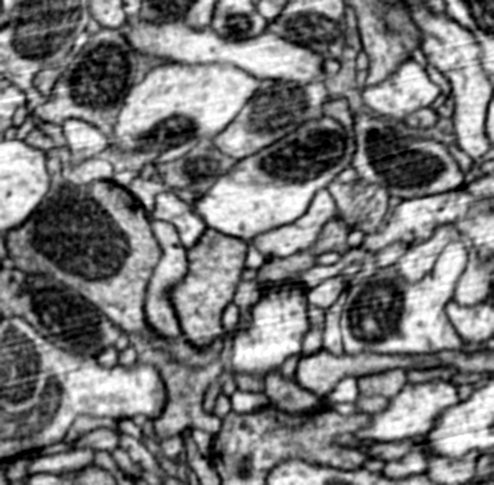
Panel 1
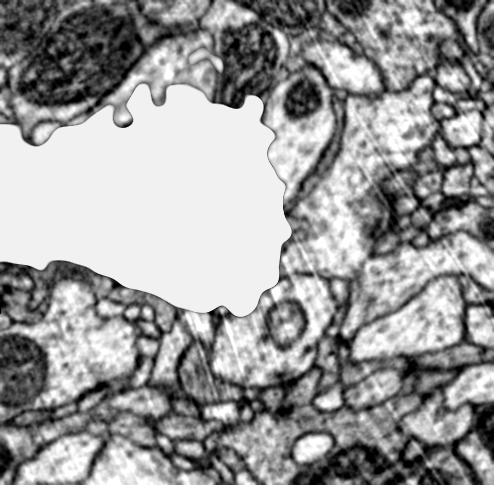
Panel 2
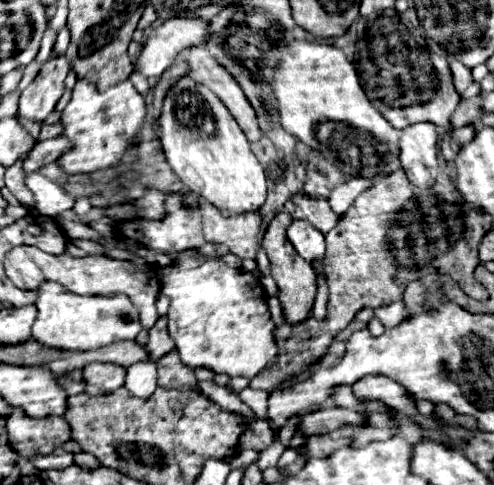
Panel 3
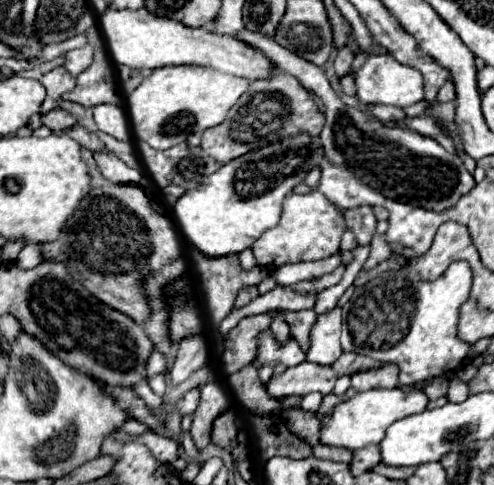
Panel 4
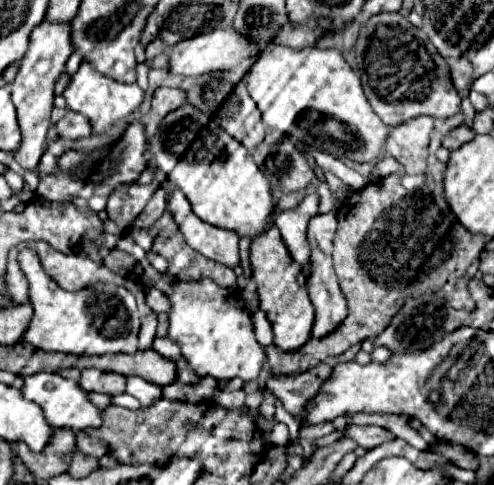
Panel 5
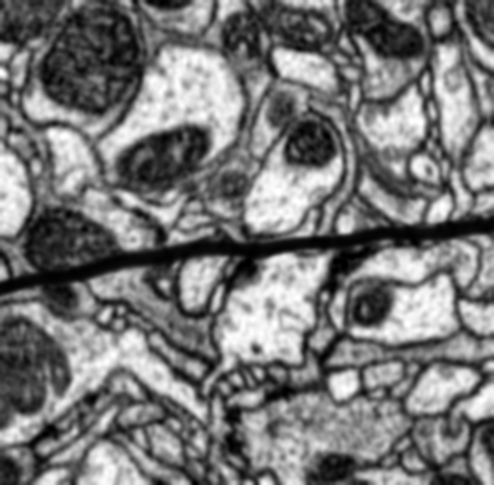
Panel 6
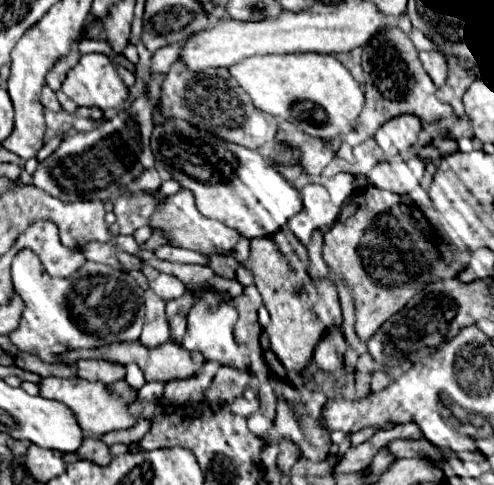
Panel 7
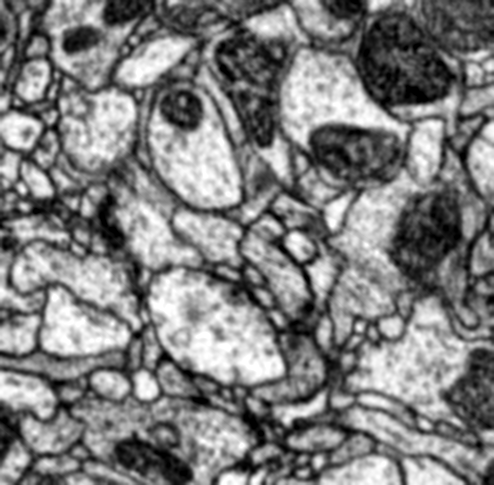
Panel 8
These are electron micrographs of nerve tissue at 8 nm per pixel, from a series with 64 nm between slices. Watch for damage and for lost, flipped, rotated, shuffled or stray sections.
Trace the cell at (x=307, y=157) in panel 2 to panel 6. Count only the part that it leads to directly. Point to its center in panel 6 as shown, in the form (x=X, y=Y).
(x=298, y=171)

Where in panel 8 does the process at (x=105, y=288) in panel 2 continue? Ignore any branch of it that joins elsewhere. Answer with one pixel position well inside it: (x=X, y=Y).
(x=404, y=301)

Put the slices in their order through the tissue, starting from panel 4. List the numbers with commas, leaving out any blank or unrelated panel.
4, 7, 1, 5, 6, 3, 8, 2

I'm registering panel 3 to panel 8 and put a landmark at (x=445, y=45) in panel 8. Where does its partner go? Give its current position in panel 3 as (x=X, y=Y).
(x=437, y=46)

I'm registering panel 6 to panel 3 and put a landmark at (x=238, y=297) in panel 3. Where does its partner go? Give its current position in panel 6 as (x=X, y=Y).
(x=253, y=284)

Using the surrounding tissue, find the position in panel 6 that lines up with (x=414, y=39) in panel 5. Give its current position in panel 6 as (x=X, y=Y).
(x=73, y=30)

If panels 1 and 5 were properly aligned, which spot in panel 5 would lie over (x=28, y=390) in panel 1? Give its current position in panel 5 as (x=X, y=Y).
(x=459, y=392)

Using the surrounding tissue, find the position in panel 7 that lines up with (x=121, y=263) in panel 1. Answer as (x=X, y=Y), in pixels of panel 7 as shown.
(x=365, y=271)

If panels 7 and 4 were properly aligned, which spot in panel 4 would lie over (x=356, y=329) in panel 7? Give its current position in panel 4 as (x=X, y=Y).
(x=164, y=321)

